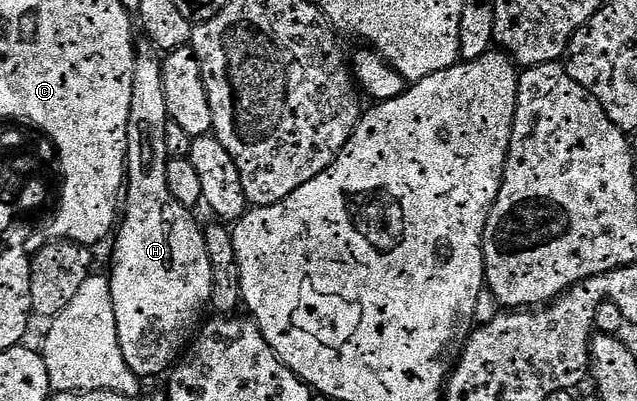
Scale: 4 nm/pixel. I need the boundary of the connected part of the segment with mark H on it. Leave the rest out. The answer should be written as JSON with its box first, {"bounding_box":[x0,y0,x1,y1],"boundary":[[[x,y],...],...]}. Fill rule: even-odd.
{"bounding_box":[108,44,214,379],"boundary":[[[139,44],[134,59],[134,82],[132,83],[132,111],[128,119],[128,155],[126,161],[126,182],[124,188],[124,212],[120,217],[120,224],[116,229],[114,241],[114,266],[108,270],[110,290],[112,291],[112,307],[116,307],[116,331],[120,339],[120,351],[124,351],[124,363],[134,374],[143,379],[154,377],[157,373],[165,374],[183,356],[184,350],[191,344],[199,324],[198,312],[210,305],[210,296],[214,293],[212,287],[212,263],[208,263],[208,247],[204,243],[204,229],[194,218],[195,214],[180,203],[176,203],[176,195],[168,191],[168,161],[172,153],[166,150],[166,125],[168,126],[168,99],[164,99],[164,75],[162,74],[162,61],[156,56],[155,50],[149,44]]]}

